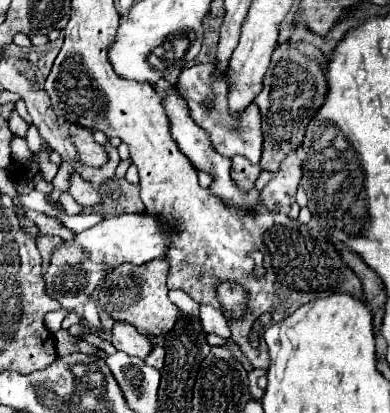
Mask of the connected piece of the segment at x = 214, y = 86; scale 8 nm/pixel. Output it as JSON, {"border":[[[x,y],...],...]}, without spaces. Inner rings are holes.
{"border":[[[215,62],[209,64],[195,64],[181,72],[177,88],[181,96],[187,100],[191,118],[211,134],[213,148],[223,156],[245,156],[251,164],[259,164],[261,150],[263,150],[263,130],[261,130],[261,116],[255,104],[249,104],[239,116],[231,116],[227,108],[227,70],[215,76]]]}

